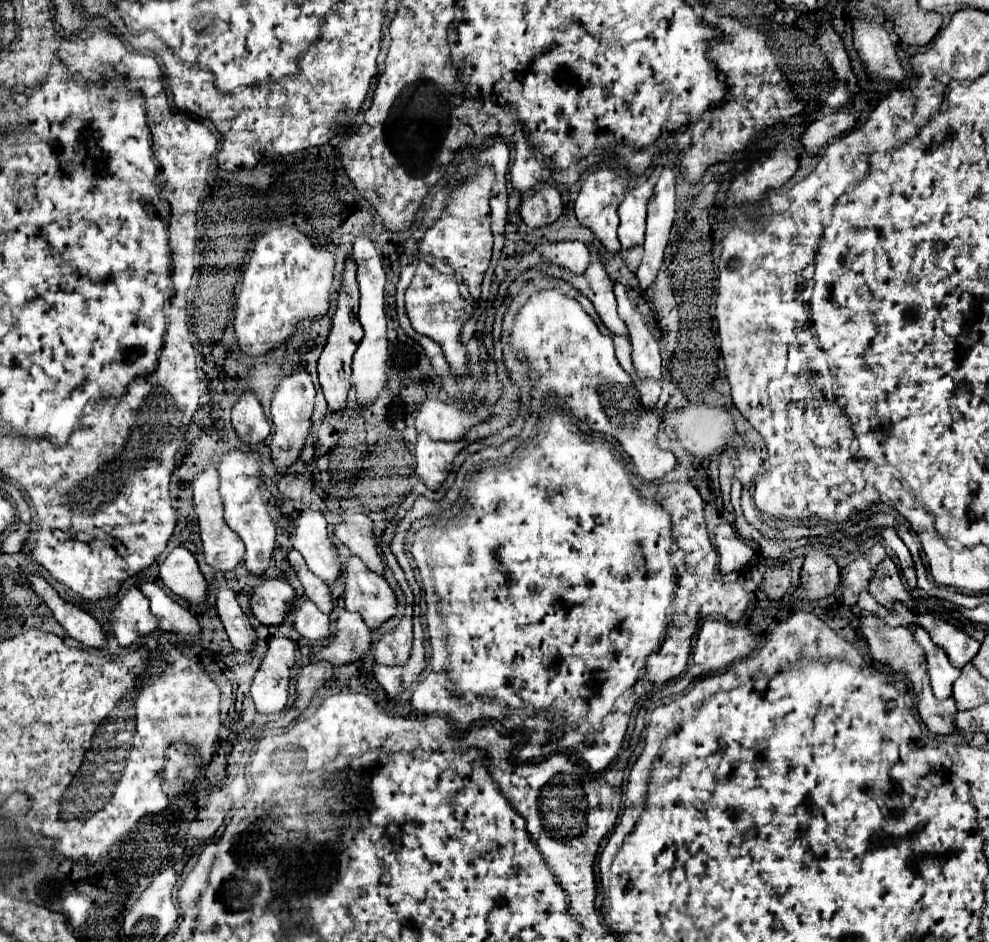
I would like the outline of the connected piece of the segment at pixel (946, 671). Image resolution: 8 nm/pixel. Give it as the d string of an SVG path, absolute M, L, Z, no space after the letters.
M912 627L912 635L916 643L924 649L926 663L928 663L928 675L932 691L938 699L946 699L952 695L952 683L958 679L960 671L950 665L946 653L932 643L928 633L922 627Z

